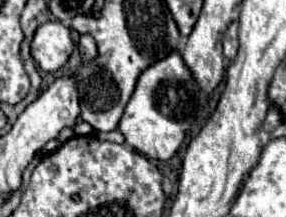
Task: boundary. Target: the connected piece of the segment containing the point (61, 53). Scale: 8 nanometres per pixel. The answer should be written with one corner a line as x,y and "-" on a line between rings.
45,22
35,32
31,42
31,56
45,72
59,70
73,52
73,40
69,28
61,22

